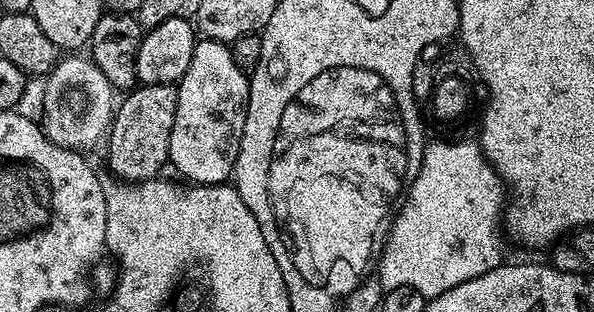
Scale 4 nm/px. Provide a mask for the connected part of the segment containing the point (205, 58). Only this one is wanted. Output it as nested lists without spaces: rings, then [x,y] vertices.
[[[199,39],[189,71],[177,82],[177,115],[169,135],[170,157],[233,157],[237,159],[249,103],[248,74],[233,63],[230,44]]]

